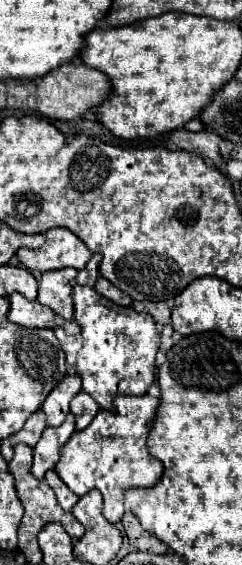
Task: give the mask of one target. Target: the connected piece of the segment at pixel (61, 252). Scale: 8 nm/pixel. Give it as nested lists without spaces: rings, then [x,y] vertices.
[[[64,227],[46,231],[46,243],[42,247],[38,249],[20,247],[16,255],[26,269],[40,273],[64,267],[74,267],[80,271],[92,257],[88,247]]]

